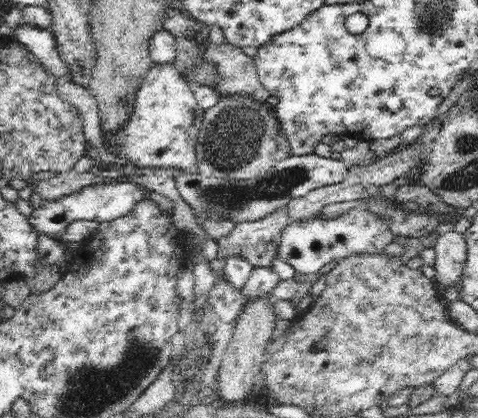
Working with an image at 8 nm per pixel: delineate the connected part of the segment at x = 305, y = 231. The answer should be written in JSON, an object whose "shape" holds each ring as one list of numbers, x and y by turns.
{"shape":[[365,205,353,206,331,221,313,217,312,220,289,225,282,233,279,258,293,267,295,272,314,274,332,261,338,262,351,254,382,254,397,239,387,215,373,212]]}

